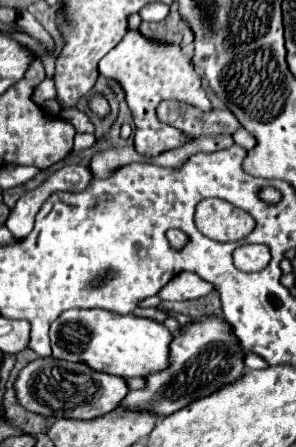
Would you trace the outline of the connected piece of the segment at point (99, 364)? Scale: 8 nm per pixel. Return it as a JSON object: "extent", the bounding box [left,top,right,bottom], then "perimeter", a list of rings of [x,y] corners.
{"extent":[49,310,173,378],"perimeter":[[[67,310],[63,312],[49,330],[53,356],[67,362],[81,362],[97,372],[115,374],[121,378],[145,378],[153,372],[163,372],[169,366],[169,344],[173,342],[173,334],[159,322],[149,318],[139,318],[135,314],[117,314],[109,310]]]}

